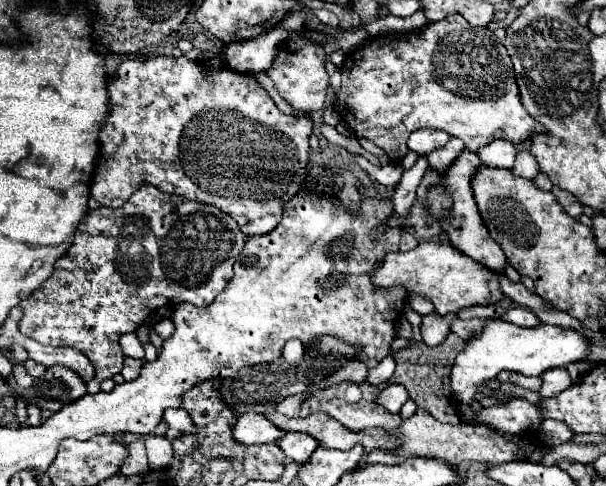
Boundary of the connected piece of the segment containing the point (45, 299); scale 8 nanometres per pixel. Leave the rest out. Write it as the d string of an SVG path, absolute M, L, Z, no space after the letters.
M154 186L136 190L122 208L88 210L74 234L74 244L54 264L54 274L20 302L24 312L18 328L24 336L48 346L72 346L88 356L94 364L94 378L86 384L88 394L100 392L100 382L120 374L124 354L118 344L126 332L136 332L144 320L160 306L176 306L190 302L196 306L212 304L232 278L232 264L244 248L244 234L238 224L218 210L202 202L194 202L176 194L160 192Z

